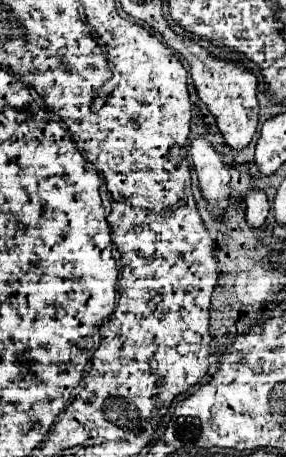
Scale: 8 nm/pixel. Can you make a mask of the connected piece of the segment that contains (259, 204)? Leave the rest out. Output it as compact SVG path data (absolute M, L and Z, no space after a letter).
M253 190L245 198L245 210L247 210L247 224L251 228L261 228L269 214L269 202L267 196L259 190Z

